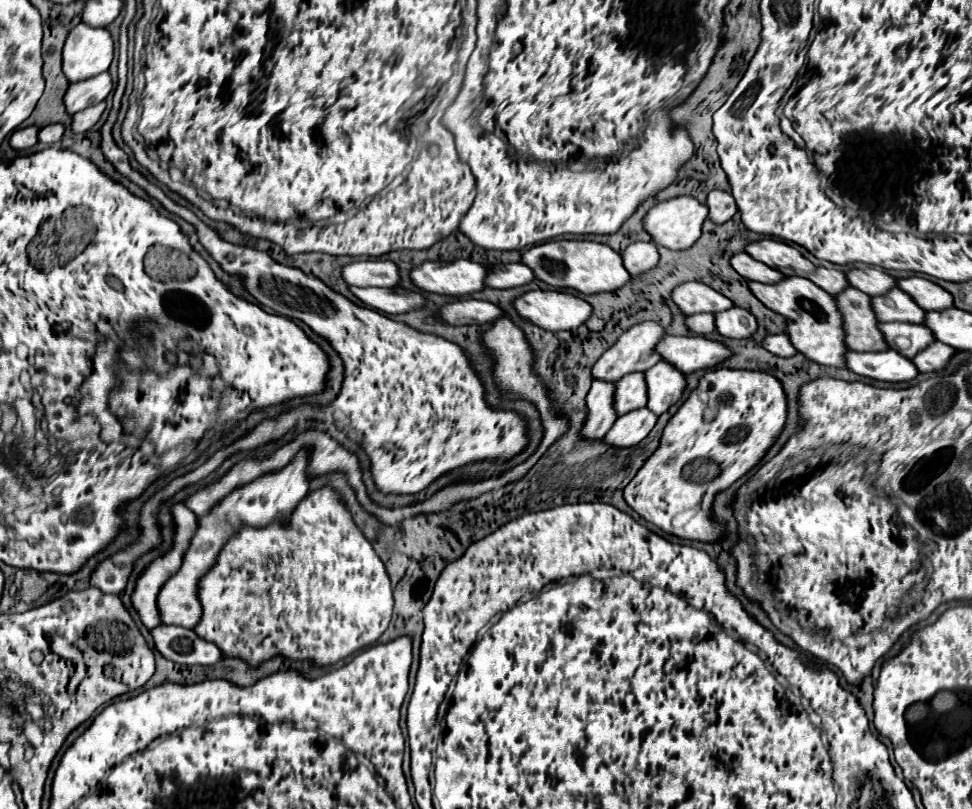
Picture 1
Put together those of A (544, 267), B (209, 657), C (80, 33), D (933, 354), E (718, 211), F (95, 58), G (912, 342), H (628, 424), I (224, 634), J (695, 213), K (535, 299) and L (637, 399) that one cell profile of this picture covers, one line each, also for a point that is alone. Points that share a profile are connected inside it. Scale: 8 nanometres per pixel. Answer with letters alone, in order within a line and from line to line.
A
B
C F
D
E
G
H
I
J
K
L

